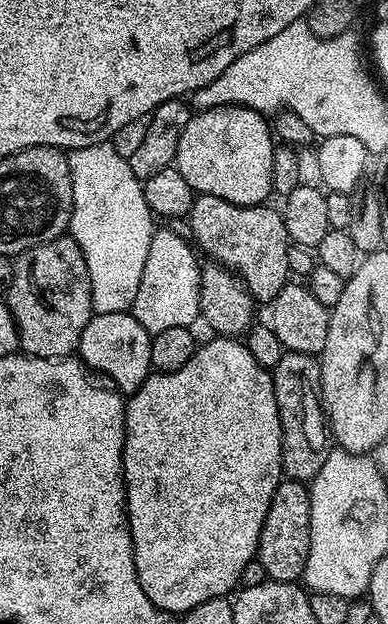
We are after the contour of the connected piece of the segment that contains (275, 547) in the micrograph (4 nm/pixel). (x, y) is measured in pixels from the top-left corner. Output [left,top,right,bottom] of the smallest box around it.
[256,479,311,582]

